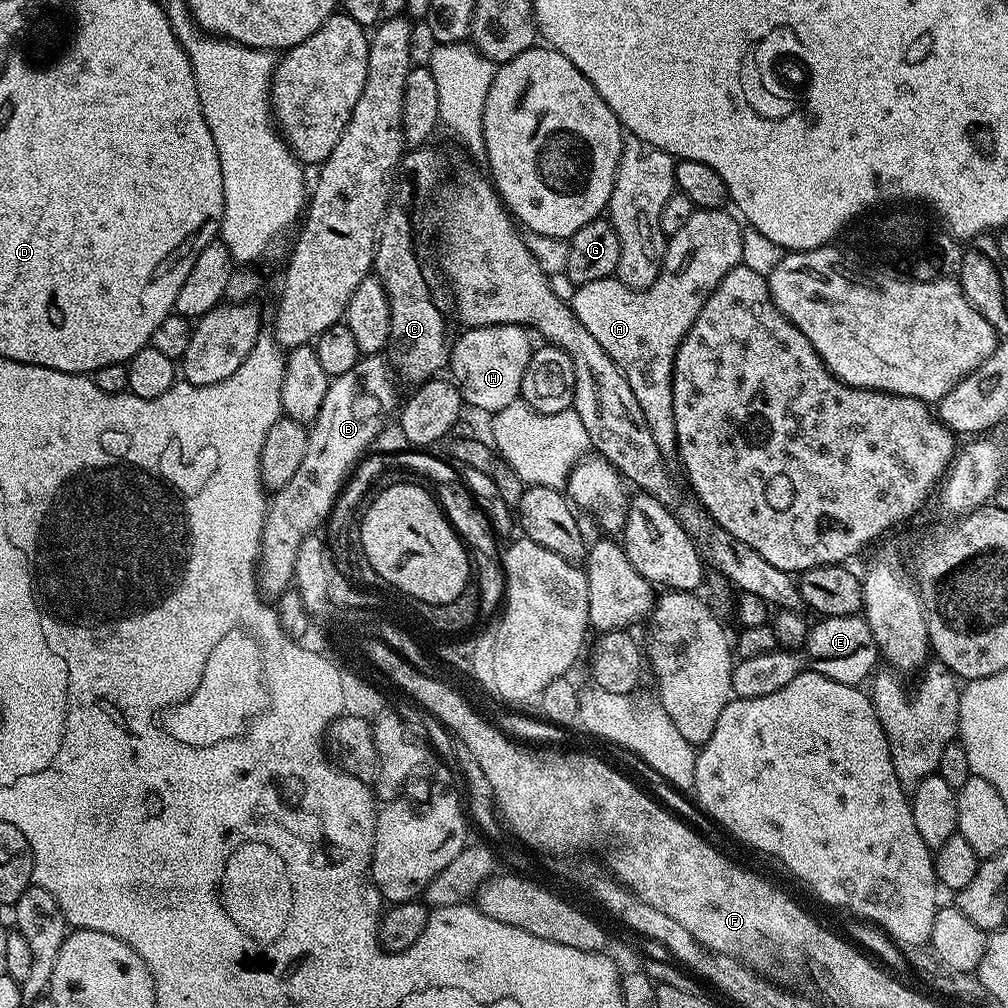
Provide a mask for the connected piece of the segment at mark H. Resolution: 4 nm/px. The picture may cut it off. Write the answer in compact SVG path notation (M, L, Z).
M495 324L485 328L469 328L461 333L457 340L455 337L450 348L450 376L457 390L460 391L461 401L467 407L469 404L470 407L477 408L478 411L485 412L485 414L491 414L510 406L519 397L522 374L534 351L533 337L529 329L518 324Z

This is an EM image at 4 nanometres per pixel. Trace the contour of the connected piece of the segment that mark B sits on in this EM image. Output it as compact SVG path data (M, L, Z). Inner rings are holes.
M383 355L363 357L354 370L346 370L346 374L331 377L326 398L322 398L316 419L308 428L306 454L294 478L290 478L286 486L275 489L264 516L258 584L265 597L279 598L293 587L294 558L298 556L298 546L304 537L313 535L319 529L316 528L319 524L321 527L327 521L354 466L371 449L368 447L383 430L388 415L391 412L393 415L398 404L395 383L394 369Z

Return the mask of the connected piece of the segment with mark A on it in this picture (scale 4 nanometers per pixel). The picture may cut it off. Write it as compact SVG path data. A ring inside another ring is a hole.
M724 208L692 212L686 226L667 237L660 273L649 288L627 288L621 280L609 278L579 285L570 296L578 322L590 330L598 346L623 370L638 406L642 406L642 418L646 418L654 443L665 458L676 456L672 371L678 346L694 326L694 318L702 314L702 306L706 306L706 298L718 282L741 264L742 224L729 212Z

